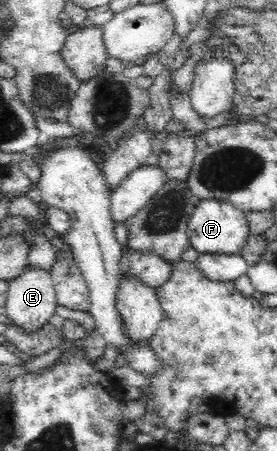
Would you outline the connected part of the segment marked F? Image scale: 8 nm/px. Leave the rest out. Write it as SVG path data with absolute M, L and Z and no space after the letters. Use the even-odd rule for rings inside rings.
M200 200L187 223L187 236L190 245L199 254L240 254L250 234L245 212L236 209L236 206L229 201Z

